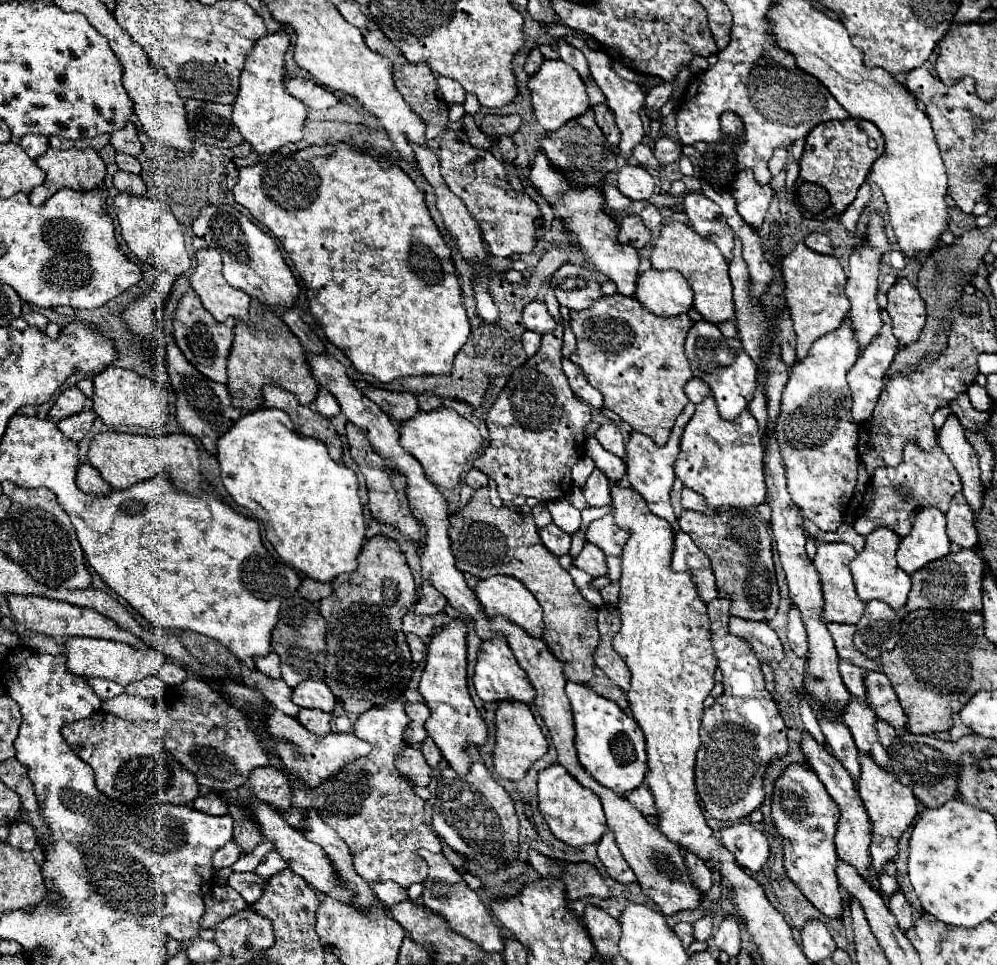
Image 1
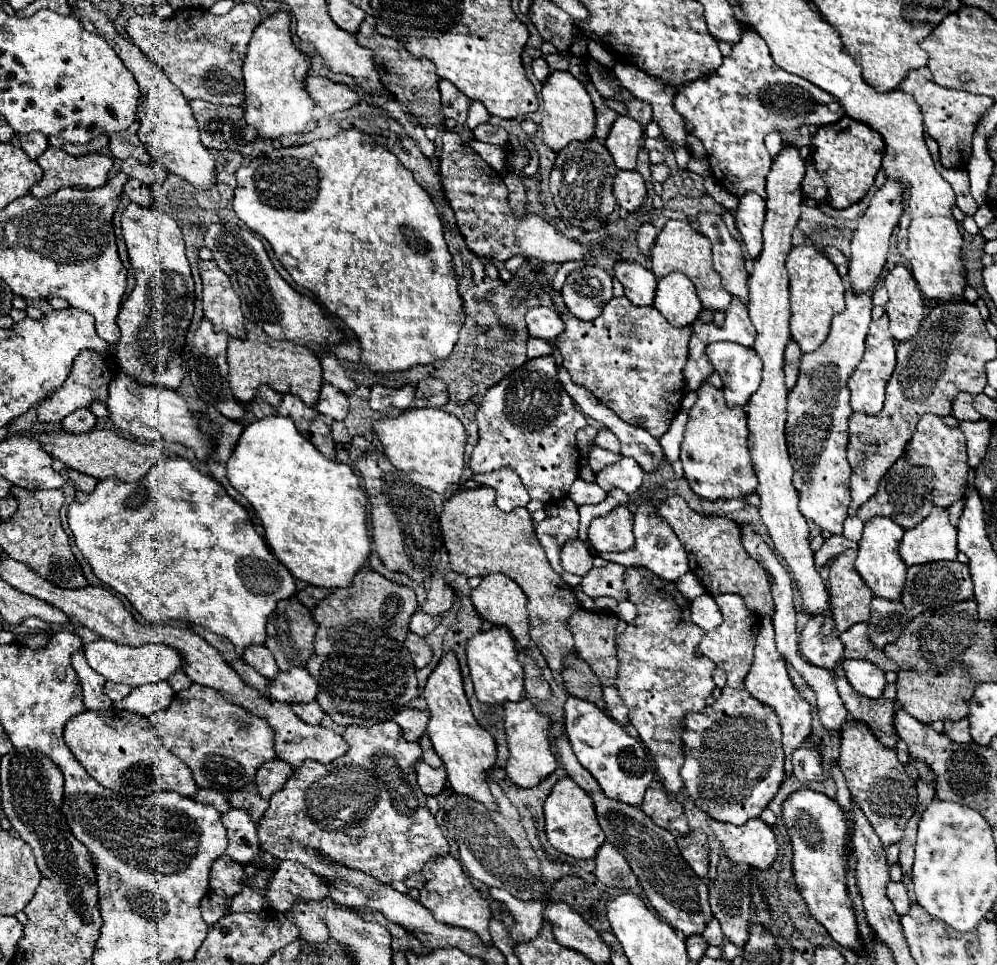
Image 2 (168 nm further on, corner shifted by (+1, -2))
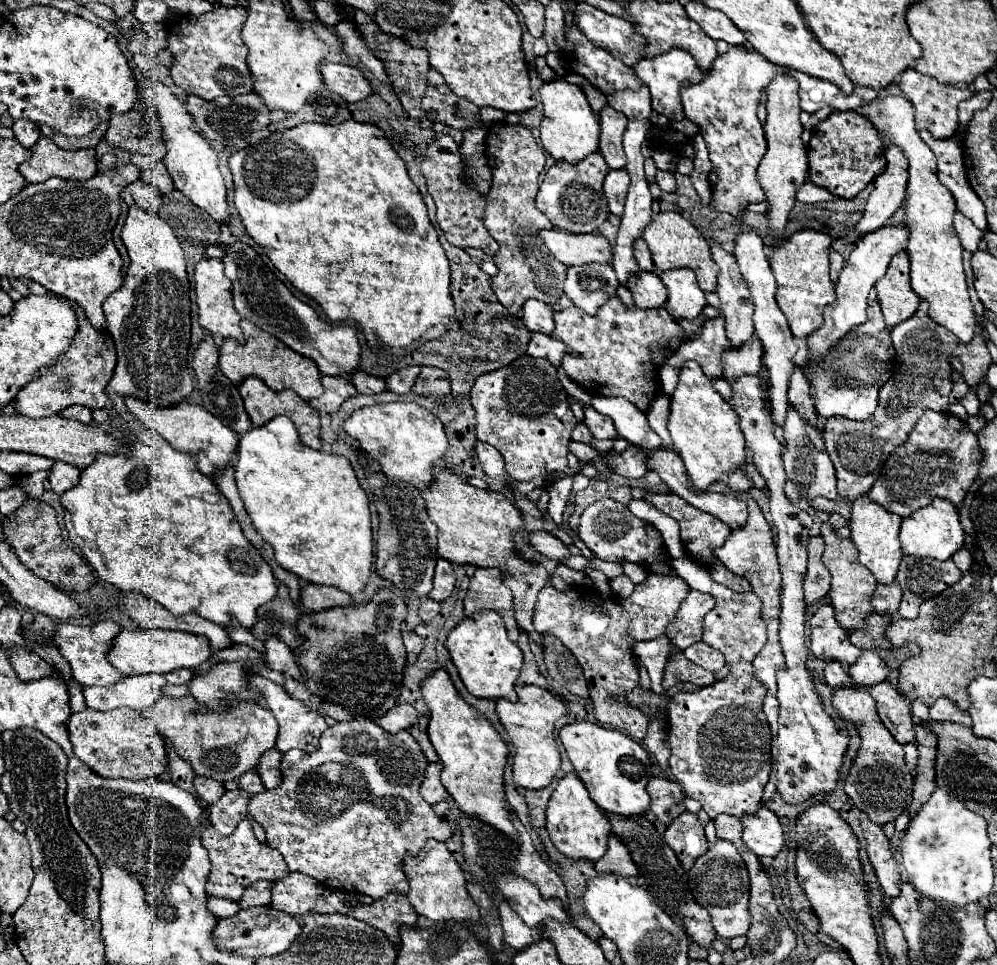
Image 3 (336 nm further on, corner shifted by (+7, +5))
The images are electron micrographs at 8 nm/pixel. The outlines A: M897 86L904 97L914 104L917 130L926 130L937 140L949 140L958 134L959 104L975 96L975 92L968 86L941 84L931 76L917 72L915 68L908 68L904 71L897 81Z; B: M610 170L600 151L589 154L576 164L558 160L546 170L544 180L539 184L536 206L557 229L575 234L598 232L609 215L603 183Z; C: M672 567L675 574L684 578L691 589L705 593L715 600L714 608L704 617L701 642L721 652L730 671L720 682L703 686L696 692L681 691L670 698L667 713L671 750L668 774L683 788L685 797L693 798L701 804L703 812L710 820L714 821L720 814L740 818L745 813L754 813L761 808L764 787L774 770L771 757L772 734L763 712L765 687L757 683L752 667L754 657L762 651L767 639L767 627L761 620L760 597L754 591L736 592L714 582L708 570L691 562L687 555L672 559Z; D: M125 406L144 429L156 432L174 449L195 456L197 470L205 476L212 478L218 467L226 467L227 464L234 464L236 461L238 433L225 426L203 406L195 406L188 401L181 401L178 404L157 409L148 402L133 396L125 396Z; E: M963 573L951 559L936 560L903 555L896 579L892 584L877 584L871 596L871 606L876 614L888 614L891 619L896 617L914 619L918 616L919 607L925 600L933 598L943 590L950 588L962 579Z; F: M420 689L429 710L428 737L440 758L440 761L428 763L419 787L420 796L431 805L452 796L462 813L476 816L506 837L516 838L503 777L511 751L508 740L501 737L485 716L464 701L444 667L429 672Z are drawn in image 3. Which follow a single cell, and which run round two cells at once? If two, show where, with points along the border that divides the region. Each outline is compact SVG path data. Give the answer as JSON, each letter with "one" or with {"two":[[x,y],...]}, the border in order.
{"A":"one","B":"one","C":"one","D":"one","E":{"two":[[896,579],[901,590],[900,603],[897,609],[899,616]]},"F":{"two":[[440,760],[441,784],[449,795]]}}

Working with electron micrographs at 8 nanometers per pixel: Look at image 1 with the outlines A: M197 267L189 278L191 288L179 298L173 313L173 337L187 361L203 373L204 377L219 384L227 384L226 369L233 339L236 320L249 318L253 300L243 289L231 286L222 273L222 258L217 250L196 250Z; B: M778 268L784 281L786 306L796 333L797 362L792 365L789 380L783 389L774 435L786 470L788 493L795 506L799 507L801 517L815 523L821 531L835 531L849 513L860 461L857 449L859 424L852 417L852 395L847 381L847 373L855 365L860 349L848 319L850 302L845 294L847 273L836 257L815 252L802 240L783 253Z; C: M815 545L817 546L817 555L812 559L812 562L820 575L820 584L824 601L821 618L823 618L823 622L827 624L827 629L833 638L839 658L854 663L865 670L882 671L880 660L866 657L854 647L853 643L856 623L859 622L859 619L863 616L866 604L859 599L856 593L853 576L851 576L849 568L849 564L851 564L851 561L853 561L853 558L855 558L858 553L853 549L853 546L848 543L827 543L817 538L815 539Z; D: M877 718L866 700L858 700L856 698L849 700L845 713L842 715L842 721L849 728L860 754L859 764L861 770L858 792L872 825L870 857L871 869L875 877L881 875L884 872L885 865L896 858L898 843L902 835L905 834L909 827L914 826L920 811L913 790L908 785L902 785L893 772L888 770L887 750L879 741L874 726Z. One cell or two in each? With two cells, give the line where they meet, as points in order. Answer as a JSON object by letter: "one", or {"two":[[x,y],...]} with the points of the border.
{"A":{"two":[[191,288],[198,296],[200,302],[217,320],[224,321],[228,317],[236,319]]},"B":{"two":[[847,318],[837,328],[821,336],[808,349],[805,356],[797,361]]},"C":{"two":[[825,623],[832,621],[855,625]]},"D":{"two":[[860,755],[868,754],[881,767],[887,770]]}}

